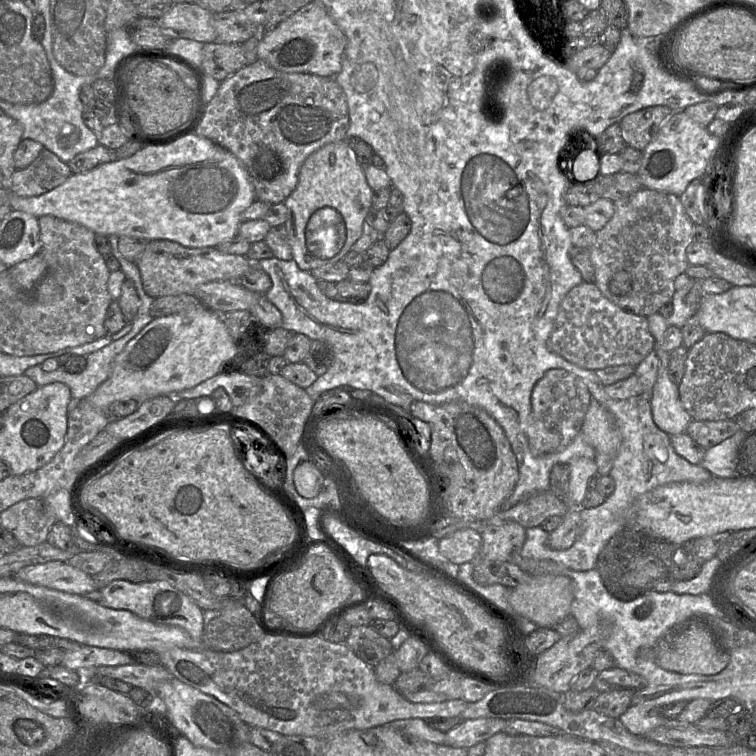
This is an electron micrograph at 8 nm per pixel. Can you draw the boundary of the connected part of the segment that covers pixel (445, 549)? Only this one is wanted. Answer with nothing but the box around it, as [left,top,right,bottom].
[439,525,482,565]

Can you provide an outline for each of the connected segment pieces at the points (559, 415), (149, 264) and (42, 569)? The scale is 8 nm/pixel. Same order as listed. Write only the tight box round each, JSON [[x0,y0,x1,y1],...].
[[527,368,592,455],[135,240,252,298],[14,561,97,595]]

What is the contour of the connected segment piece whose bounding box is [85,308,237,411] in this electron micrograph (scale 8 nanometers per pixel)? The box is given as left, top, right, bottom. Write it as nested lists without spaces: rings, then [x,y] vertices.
[[[196,308],[191,310],[190,312],[153,318],[152,321],[147,326],[145,326],[133,339],[131,339],[126,344],[123,351],[116,356],[111,374],[109,375],[107,380],[105,380],[91,395],[85,398],[85,400],[87,400],[87,402],[95,409],[108,411],[109,406],[115,401],[120,401],[120,400],[144,401],[158,396],[173,397],[180,391],[191,389],[197,386],[198,384],[204,382],[205,380],[219,373],[222,373],[222,368],[232,361],[233,356],[236,353],[237,353],[237,347],[235,341],[230,336],[222,316],[208,308]]]

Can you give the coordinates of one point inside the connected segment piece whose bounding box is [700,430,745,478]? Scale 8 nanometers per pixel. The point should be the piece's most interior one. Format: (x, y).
(719, 460)

